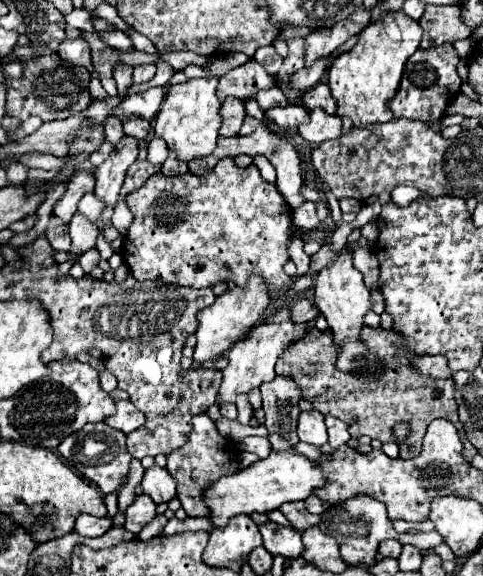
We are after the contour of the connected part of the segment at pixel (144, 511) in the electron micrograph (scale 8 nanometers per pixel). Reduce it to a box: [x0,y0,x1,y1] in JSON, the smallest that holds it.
[125,495,157,535]

